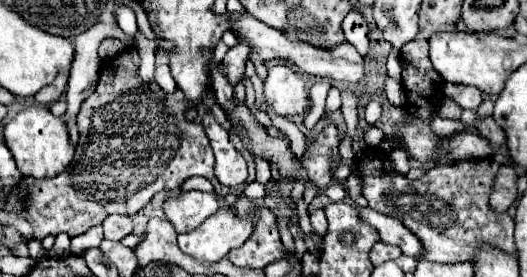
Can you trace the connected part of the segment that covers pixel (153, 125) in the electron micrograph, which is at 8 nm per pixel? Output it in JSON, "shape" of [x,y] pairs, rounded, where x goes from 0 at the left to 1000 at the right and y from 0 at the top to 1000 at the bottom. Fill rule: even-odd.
{"shape":[[[250,166],[247,181],[224,195],[216,217],[197,217],[197,238],[190,245],[190,289],[186,310],[178,325],[178,339],[171,339],[159,368],[156,390],[148,404],[148,477],[152,477],[152,505],[144,527],[144,556],[137,592],[110,628],[106,643],[66,646],[61,639],[44,639],[38,650],[42,679],[49,679],[49,693],[57,693],[57,736],[49,736],[49,765],[57,765],[53,801],[65,823],[65,859],[80,866],[91,845],[114,845],[125,838],[133,859],[152,852],[159,838],[167,838],[175,816],[194,809],[194,794],[209,773],[235,773],[235,780],[254,780],[266,751],[273,751],[285,715],[296,693],[307,686],[334,686],[345,671],[349,650],[364,643],[364,635],[387,635],[402,657],[406,693],[414,708],[429,708],[429,700],[452,700],[463,686],[467,664],[482,657],[482,578],[478,556],[459,527],[452,484],[440,469],[440,448],[429,419],[429,404],[417,390],[417,375],[410,368],[410,339],[402,318],[402,296],[395,296],[395,332],[383,347],[383,361],[376,375],[361,375],[357,361],[345,361],[345,332],[334,318],[330,339],[319,339],[296,303],[296,296],[273,296],[262,274],[262,188]],[[383,390],[402,397],[402,412],[414,426],[414,440],[436,477],[440,520],[448,527],[448,542],[463,563],[463,578],[471,585],[471,650],[459,671],[448,679],[433,679],[421,671],[410,643],[406,643],[406,549],[398,534],[398,505],[383,462]]]}

